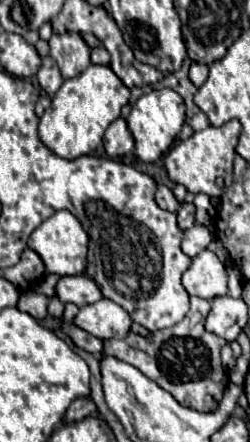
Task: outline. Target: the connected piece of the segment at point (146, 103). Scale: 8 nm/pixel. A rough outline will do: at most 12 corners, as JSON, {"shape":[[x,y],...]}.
{"shape":[[165,87],[127,117],[135,155],[155,163],[185,123],[185,103]]}

